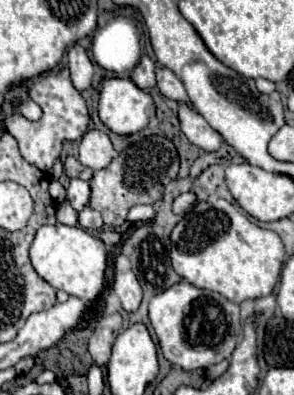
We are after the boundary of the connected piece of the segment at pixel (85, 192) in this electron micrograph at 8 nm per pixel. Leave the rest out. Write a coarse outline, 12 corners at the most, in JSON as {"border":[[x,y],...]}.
{"border":[[70,179],[68,203],[82,211],[90,201],[90,185]]}

